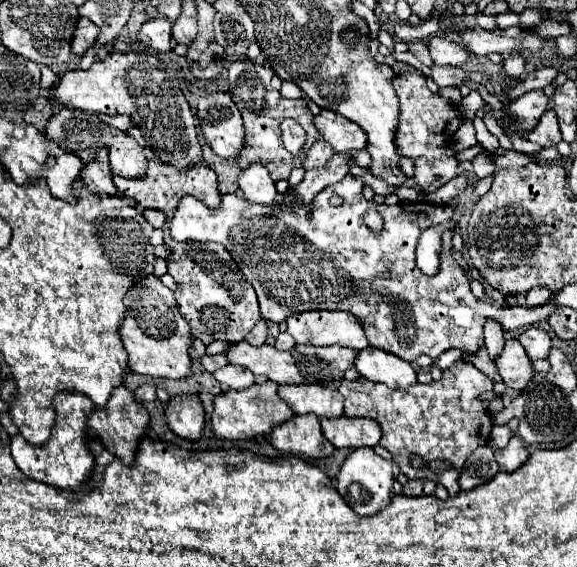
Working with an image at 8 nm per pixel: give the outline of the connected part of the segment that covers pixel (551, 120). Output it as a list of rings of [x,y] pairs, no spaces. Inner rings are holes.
[[[547,109],[541,121],[535,125],[531,133],[527,133],[527,139],[533,143],[539,143],[541,147],[551,147],[561,141],[561,131],[557,123],[557,115],[553,109]]]

